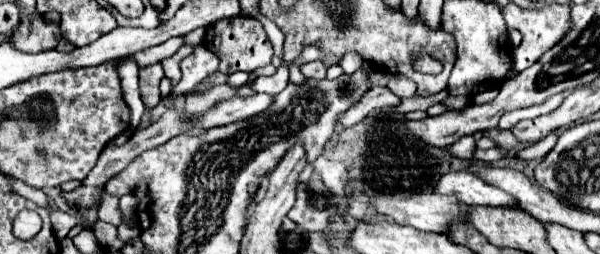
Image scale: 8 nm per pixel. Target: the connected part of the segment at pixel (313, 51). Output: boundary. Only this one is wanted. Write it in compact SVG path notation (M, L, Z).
M308 45L301 52L298 59L294 62L291 62L291 65L301 66L302 64L309 63L316 60L323 60L326 57L325 53L320 50L317 46Z

